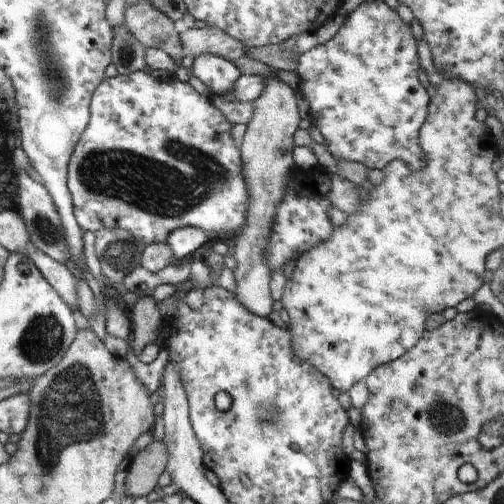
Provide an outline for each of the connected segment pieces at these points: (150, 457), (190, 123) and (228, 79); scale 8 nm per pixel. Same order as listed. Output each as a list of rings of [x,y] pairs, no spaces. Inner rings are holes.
[[[155,440],[132,457],[125,485],[132,498],[147,495],[157,485],[159,476],[167,470],[168,451],[166,443]]]
[[[148,70],[133,72],[116,77],[108,77],[97,88],[90,101],[90,118],[87,127],[70,158],[67,168],[67,188],[74,202],[75,219],[79,227],[84,231],[93,233],[103,228],[121,228],[133,234],[134,237],[143,240],[146,244],[166,242],[168,235],[180,227],[196,227],[204,229],[211,235],[218,234],[220,238],[228,238],[230,234],[242,234],[247,223],[247,210],[249,207],[249,194],[247,182],[243,177],[243,164],[239,149],[239,143],[234,143],[230,136],[230,129],[234,126],[226,120],[224,113],[209,98],[198,93],[189,83],[185,83],[173,76],[167,81],[161,81],[152,77]]]
[[[211,54],[195,56],[189,68],[202,84],[210,88],[211,96],[222,98],[231,93],[235,80],[241,75],[233,61]]]

